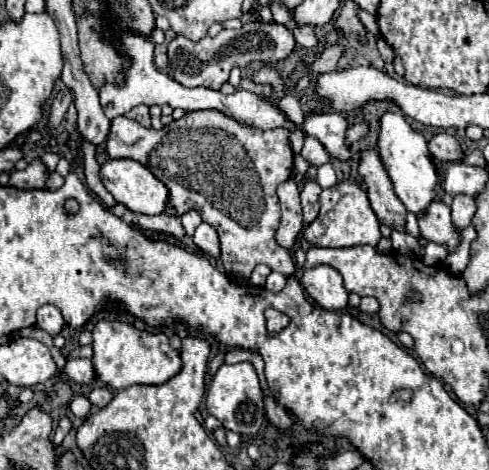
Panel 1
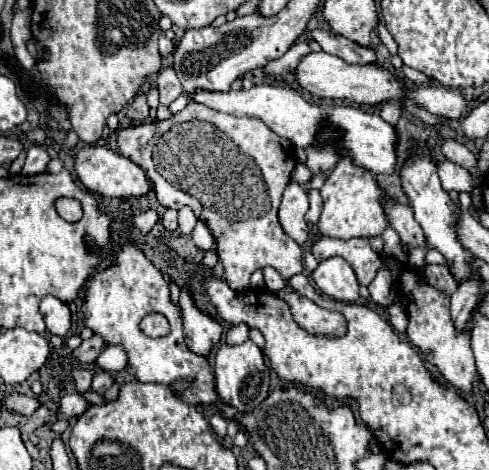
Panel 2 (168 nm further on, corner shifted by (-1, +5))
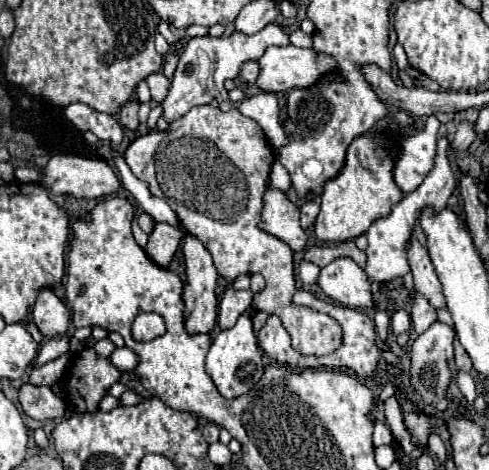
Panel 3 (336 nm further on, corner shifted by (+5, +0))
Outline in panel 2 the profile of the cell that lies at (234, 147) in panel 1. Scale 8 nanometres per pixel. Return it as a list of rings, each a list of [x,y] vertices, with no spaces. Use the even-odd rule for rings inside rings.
[[[189,102],[165,122],[157,120],[119,130],[117,146],[125,158],[145,170],[161,206],[179,210],[185,204],[209,226],[231,290],[245,292],[249,276],[257,268],[273,266],[285,278],[285,286],[277,296],[289,304],[293,320],[305,332],[327,338],[345,336],[347,320],[341,312],[317,306],[287,284],[291,276],[303,272],[301,246],[283,232],[277,220],[281,194],[297,164],[291,142],[281,140],[261,120],[235,118]],[[161,138],[163,152],[155,152]]]

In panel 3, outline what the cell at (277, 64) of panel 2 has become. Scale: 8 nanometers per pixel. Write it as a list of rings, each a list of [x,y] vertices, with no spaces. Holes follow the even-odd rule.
[[[247,63],[247,65],[243,65],[243,69],[241,69],[241,78],[247,83],[254,84],[259,75],[259,65],[257,63]]]

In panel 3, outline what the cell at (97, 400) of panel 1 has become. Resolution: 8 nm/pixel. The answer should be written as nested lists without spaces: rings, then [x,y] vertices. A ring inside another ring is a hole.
[[[91,337],[81,353],[71,359],[67,375],[67,401],[75,411],[97,411],[99,401],[105,397],[107,389],[121,377],[121,371],[109,363],[109,359],[97,357],[93,351]]]

